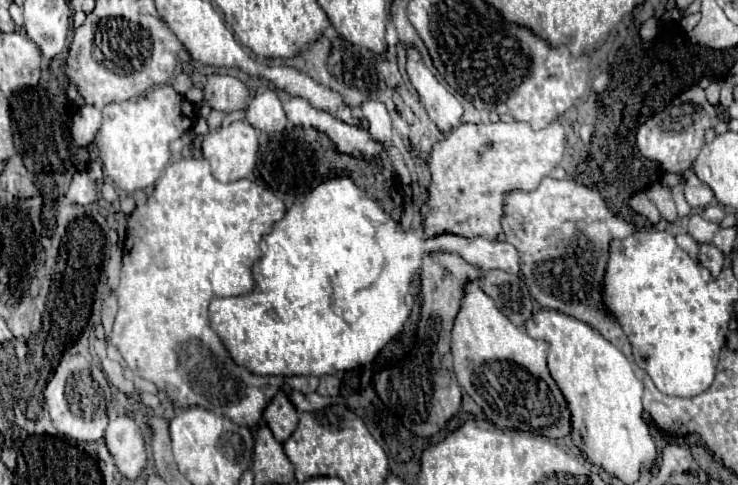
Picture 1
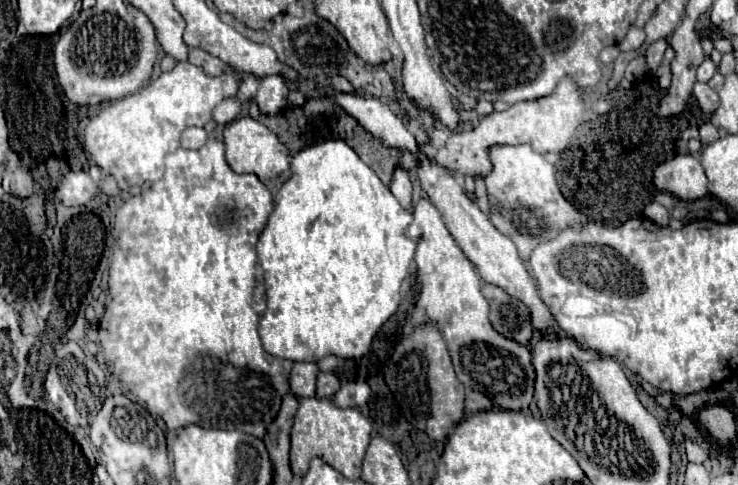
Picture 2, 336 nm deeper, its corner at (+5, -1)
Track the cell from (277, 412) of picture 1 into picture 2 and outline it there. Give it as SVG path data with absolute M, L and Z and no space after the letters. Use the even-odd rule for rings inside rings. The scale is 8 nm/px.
M295 362L291 370L291 378L289 378L291 394L295 394L297 398L315 396L317 374L319 374L317 362Z

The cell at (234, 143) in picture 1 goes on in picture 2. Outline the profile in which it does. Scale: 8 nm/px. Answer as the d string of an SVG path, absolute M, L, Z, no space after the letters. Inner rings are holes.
M241 116L229 122L225 126L223 136L225 136L225 148L227 148L227 162L239 174L251 172L251 174L257 174L261 182L267 182L277 178L289 168L291 156L289 152L285 152L285 146L281 144L281 140L277 140L277 134L273 134L267 126L253 120L251 116Z

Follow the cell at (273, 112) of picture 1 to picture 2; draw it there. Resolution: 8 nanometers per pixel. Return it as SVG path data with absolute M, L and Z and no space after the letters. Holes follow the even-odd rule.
M273 74L273 76L261 78L259 90L255 94L255 102L259 104L263 114L273 116L287 106L287 94L289 94L289 88L285 78L279 74Z

